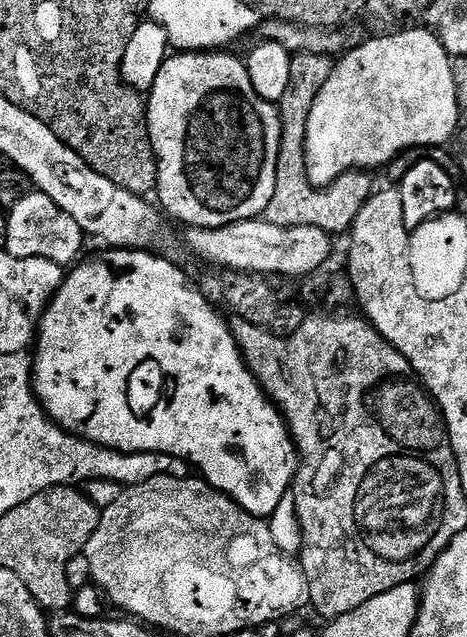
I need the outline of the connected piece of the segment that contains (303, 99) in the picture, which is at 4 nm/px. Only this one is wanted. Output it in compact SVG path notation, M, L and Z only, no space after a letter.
M313 53L295 54L290 63L290 83L287 84L286 93L278 102L280 146L278 163L274 171L274 193L270 195L270 203L262 215L263 220L278 227L316 227L333 235L347 234L358 211L362 211L362 207L374 192L373 174L368 171L353 172L351 175L334 179L332 183L323 187L312 185L306 175L304 159L306 123L318 91L322 91L326 79L330 79L333 64L333 58Z

